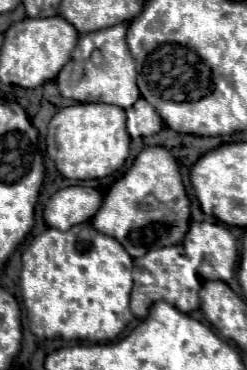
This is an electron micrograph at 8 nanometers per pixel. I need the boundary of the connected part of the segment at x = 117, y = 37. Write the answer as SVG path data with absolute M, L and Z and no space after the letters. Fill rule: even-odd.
M117 24L93 34L79 36L79 42L71 54L71 60L65 64L65 68L57 76L57 86L65 98L71 98L77 102L105 102L105 104L115 104L121 108L131 108L131 104L135 104L135 100L141 98L139 88L135 84L137 68L127 48L125 32L127 32L127 26ZM95 50L99 50L101 54L99 64L91 62L91 54Z

